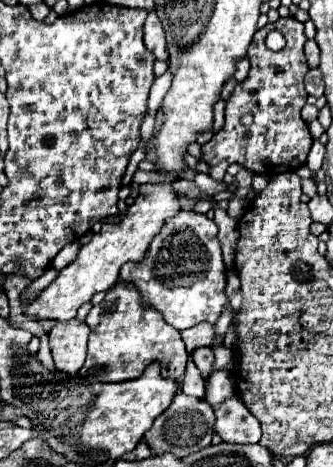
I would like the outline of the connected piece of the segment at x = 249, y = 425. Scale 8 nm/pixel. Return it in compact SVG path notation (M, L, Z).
M232 396L214 408L216 412L216 432L224 442L250 444L260 440L258 420L244 408L238 396Z

